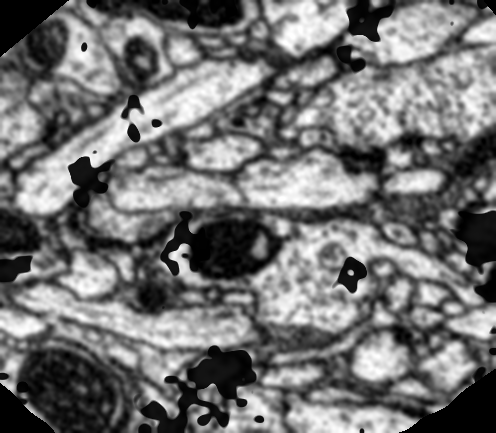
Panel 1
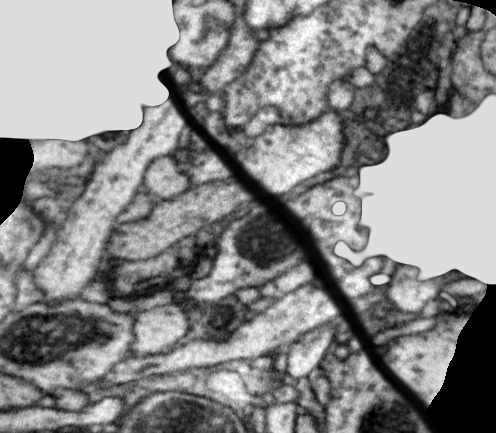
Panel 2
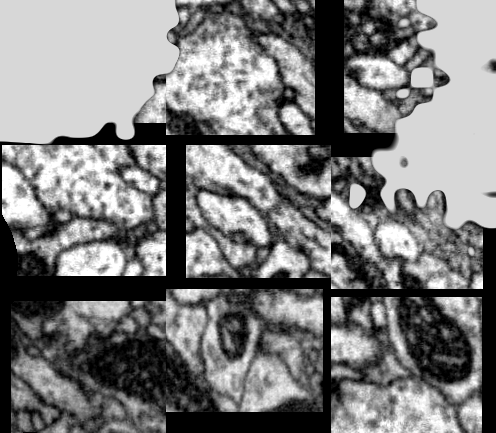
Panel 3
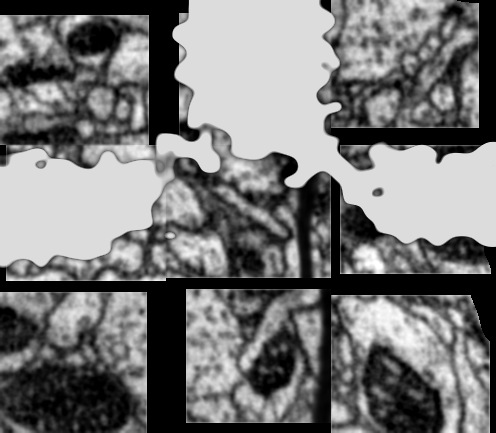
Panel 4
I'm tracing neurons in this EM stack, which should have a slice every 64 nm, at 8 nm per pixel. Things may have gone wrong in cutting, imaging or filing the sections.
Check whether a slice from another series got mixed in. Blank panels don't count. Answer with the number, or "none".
none

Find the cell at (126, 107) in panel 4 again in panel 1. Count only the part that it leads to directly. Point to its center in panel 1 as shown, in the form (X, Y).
(400, 232)

